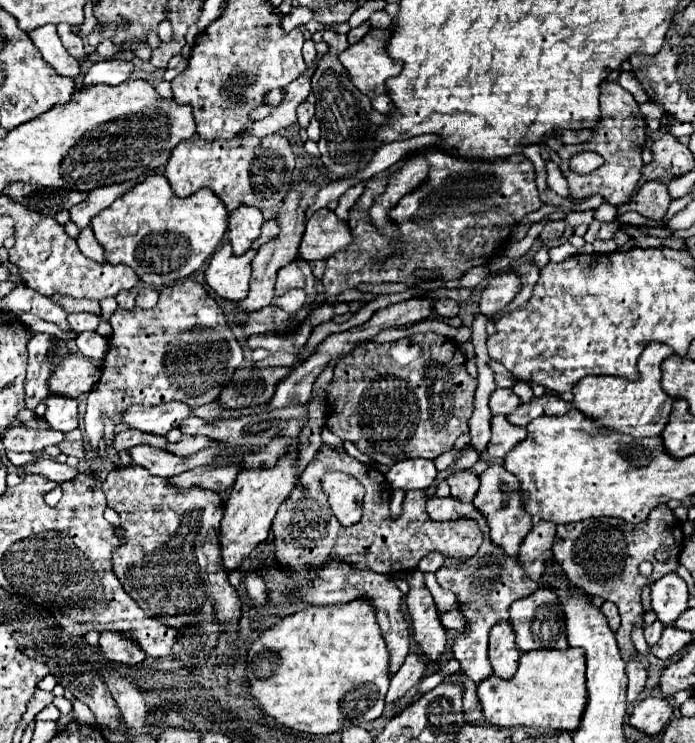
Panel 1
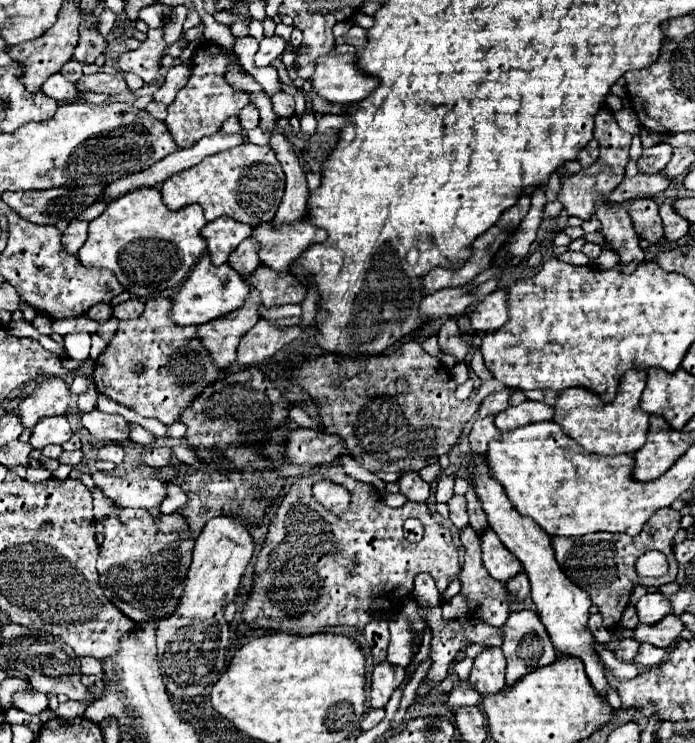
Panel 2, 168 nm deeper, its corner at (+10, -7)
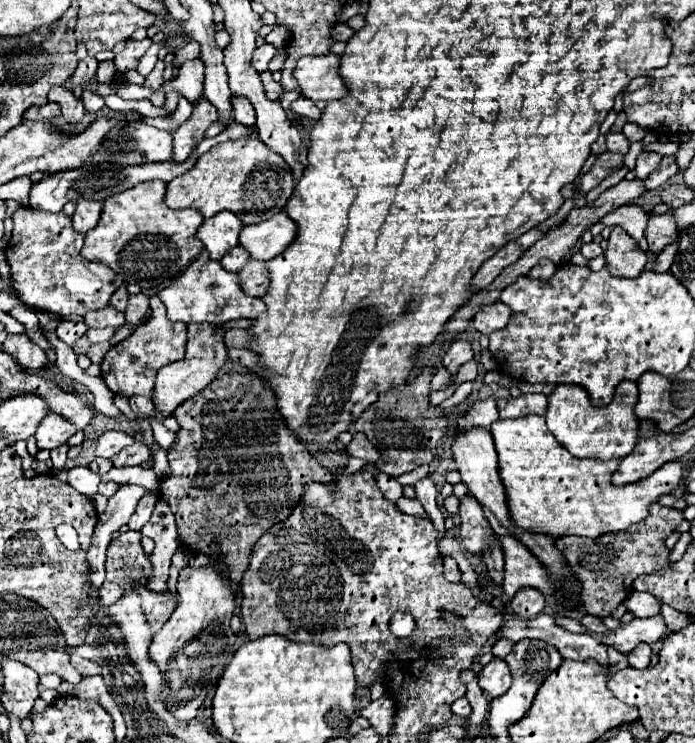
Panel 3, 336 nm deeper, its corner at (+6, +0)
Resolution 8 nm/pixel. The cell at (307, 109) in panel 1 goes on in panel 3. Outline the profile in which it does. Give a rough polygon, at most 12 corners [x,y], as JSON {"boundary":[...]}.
{"boundary":[[270,71],[262,73],[264,89],[270,99],[280,99],[282,83],[272,79]]}

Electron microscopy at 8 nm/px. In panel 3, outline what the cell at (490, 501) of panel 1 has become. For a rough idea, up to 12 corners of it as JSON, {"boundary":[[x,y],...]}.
{"boundary":[[512,535],[502,537],[502,589],[530,585],[554,593],[540,561]]}

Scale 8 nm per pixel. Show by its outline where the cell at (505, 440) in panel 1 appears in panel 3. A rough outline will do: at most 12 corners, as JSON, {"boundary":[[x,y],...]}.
{"boundary":[[496,399],[476,401],[458,425],[486,429],[498,421]]}

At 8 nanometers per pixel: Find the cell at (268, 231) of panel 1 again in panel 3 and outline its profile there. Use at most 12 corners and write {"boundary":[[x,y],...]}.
{"boundary":[[236,245],[222,257],[222,267],[242,271],[250,255]]}

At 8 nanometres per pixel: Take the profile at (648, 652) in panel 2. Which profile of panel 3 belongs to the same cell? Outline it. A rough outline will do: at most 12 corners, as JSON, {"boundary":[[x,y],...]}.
{"boundary":[[640,643],[628,653],[630,667],[646,669],[652,647]]}

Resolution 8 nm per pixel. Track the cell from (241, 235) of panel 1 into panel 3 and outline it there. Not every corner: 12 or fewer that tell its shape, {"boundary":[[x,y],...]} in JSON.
{"boundary":[[222,211],[198,227],[196,237],[220,261],[238,245],[244,225]]}

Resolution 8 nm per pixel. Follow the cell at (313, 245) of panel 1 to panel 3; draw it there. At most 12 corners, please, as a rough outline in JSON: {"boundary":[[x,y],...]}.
{"boundary":[[286,211],[246,225],[240,245],[252,259],[270,261],[298,237]]}

